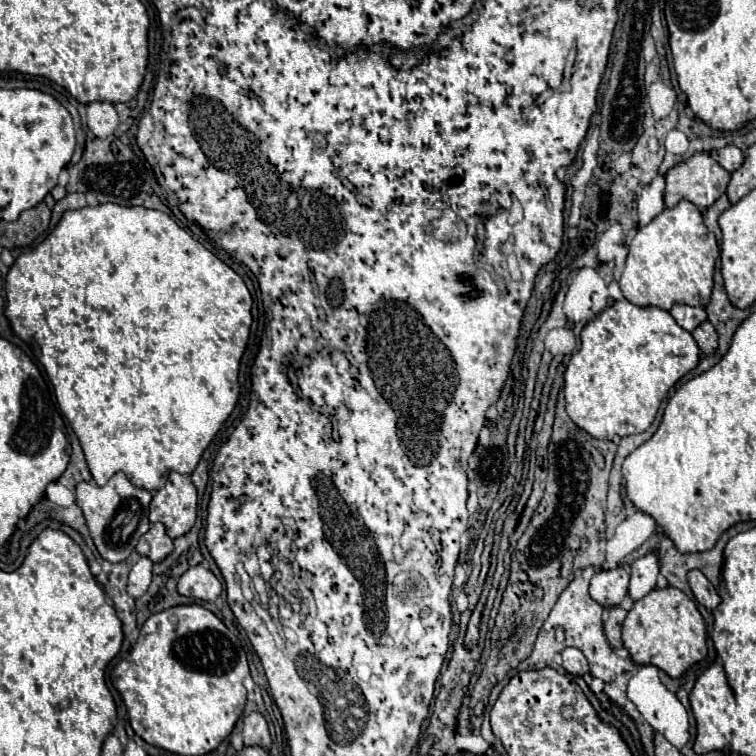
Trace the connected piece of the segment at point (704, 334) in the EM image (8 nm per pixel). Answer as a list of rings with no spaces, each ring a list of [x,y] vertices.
[[[704,321],[702,325],[698,325],[692,331],[692,337],[696,339],[702,355],[714,355],[716,353],[716,349],[718,349],[718,337],[716,337],[716,331],[714,331],[710,321]]]

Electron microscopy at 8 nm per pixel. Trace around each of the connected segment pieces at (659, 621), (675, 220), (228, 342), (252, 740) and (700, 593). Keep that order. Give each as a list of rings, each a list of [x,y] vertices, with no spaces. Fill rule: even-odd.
[[[654,589],[628,611],[622,625],[622,641],[634,663],[652,663],[672,679],[678,679],[706,657],[706,623],[696,603],[680,589]]]
[[[680,201],[674,209],[664,209],[656,219],[652,219],[652,223],[638,229],[636,237],[630,243],[630,253],[618,285],[624,297],[638,307],[660,307],[664,311],[670,311],[676,303],[704,307],[712,295],[712,277],[718,255],[720,251],[716,237],[702,223],[700,209],[690,201]]]
[[[104,203],[96,207],[82,207],[76,211],[66,211],[54,231],[34,249],[22,253],[8,271],[6,277],[6,317],[18,339],[34,347],[36,359],[44,365],[48,379],[54,385],[54,393],[60,411],[74,429],[88,469],[98,485],[108,483],[108,479],[122,471],[128,481],[146,491],[158,491],[164,487],[168,473],[178,471],[190,475],[204,449],[216,437],[222,423],[230,417],[240,395],[238,369],[244,355],[250,325],[252,325],[252,297],[246,283],[238,273],[234,273],[226,263],[212,255],[202,243],[192,239],[184,229],[180,229],[166,213],[144,209],[144,207],[122,207],[114,203]]]
[[[250,713],[244,717],[244,745],[260,745],[270,748],[270,732],[266,719],[260,713]]]
[[[690,571],[688,573],[688,581],[694,593],[694,599],[704,605],[708,611],[714,611],[720,605],[720,595],[714,589],[714,585],[700,573],[700,571]]]

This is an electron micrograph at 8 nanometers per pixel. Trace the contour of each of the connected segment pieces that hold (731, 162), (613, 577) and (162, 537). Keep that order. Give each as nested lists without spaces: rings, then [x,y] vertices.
[[[724,147],[722,151],[718,151],[718,163],[720,167],[724,167],[728,173],[736,171],[736,167],[740,167],[740,163],[744,163],[744,153],[738,147]]]
[[[624,567],[598,571],[590,581],[590,597],[602,607],[616,607],[628,593],[630,573]]]
[[[154,523],[150,527],[148,533],[144,533],[136,545],[136,551],[148,559],[152,559],[152,563],[160,563],[170,551],[174,549],[172,539],[166,535],[164,525],[162,523]]]

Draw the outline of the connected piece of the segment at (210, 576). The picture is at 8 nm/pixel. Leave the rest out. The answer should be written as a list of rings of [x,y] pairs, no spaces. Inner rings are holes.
[[[202,565],[190,567],[178,581],[180,595],[196,597],[202,601],[216,601],[220,591],[222,591],[222,585],[216,579],[216,575],[210,569],[204,569]]]

